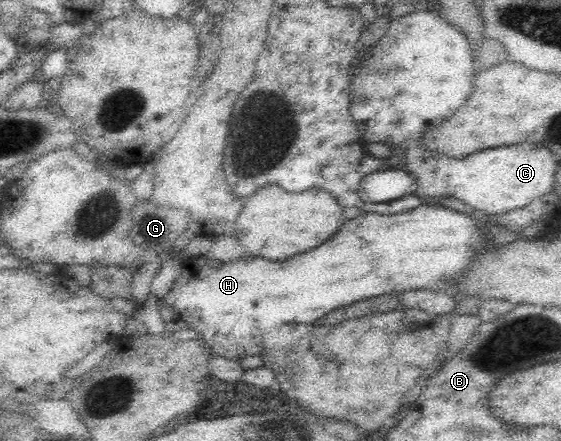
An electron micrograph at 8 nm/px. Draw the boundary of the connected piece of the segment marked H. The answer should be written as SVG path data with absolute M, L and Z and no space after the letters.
M421 204L410 211L399 213L398 215L384 215L379 213L372 213L363 211L361 215L356 218L345 220L343 226L335 233L335 236L331 237L331 240L327 244L323 244L321 248L315 248L311 252L303 252L291 260L285 260L285 262L275 262L275 260L263 260L263 258L253 257L253 260L245 262L243 259L239 259L239 262L225 262L223 261L210 261L205 257L199 257L197 259L191 258L188 262L185 262L188 273L186 276L177 279L171 289L169 295L164 300L158 301L161 305L173 306L173 310L176 312L177 319L185 320L189 324L190 328L193 328L195 332L202 334L201 341L204 343L208 350L208 353L215 356L224 356L231 360L238 360L243 356L255 356L259 355L262 348L262 336L275 326L281 324L281 322L295 322L295 324L309 324L309 322L315 322L317 318L325 316L327 312L335 310L335 308L341 308L341 306L347 306L351 302L357 302L357 300L363 300L363 298L371 298L371 296L381 296L381 294L387 294L387 292L403 292L403 290L423 290L423 288L433 288L435 284L441 284L441 282L447 282L449 278L457 278L463 274L463 270L471 264L471 258L477 256L479 248L483 248L487 244L485 240L485 224L479 224L475 222L473 218L469 218L467 214L461 214L453 208L441 208L441 206L435 206L435 204Z

